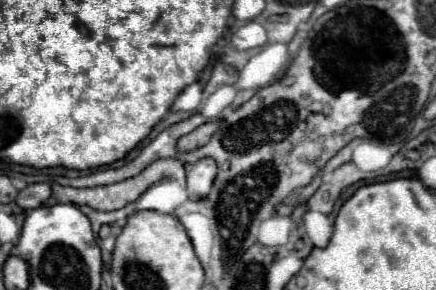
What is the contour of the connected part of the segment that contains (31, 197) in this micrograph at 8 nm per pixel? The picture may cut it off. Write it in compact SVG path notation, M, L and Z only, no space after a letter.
M39 182L39 184L29 184L27 188L23 188L17 196L17 204L23 210L33 210L33 208L41 208L47 198L51 196L51 186L47 182Z

